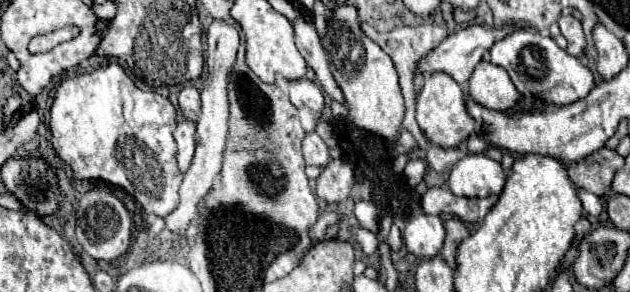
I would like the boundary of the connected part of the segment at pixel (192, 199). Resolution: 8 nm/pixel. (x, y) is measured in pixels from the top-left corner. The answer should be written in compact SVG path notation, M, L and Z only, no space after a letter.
M213 19L213 23L207 29L207 79L201 89L201 113L197 119L197 133L195 133L195 155L189 171L183 177L181 183L181 203L179 207L165 219L167 229L175 233L183 233L185 225L193 219L197 213L199 199L211 189L215 175L219 173L221 161L223 161L223 149L227 141L227 73L235 63L239 47L239 33L235 25L229 25L221 19Z

